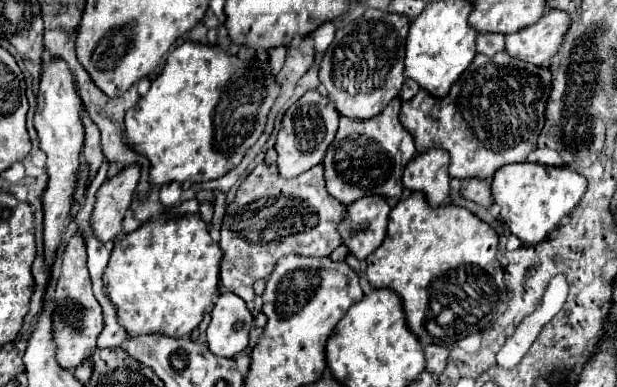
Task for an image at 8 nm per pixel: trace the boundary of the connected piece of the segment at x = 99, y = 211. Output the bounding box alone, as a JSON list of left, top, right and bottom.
[92,165,140,241]

